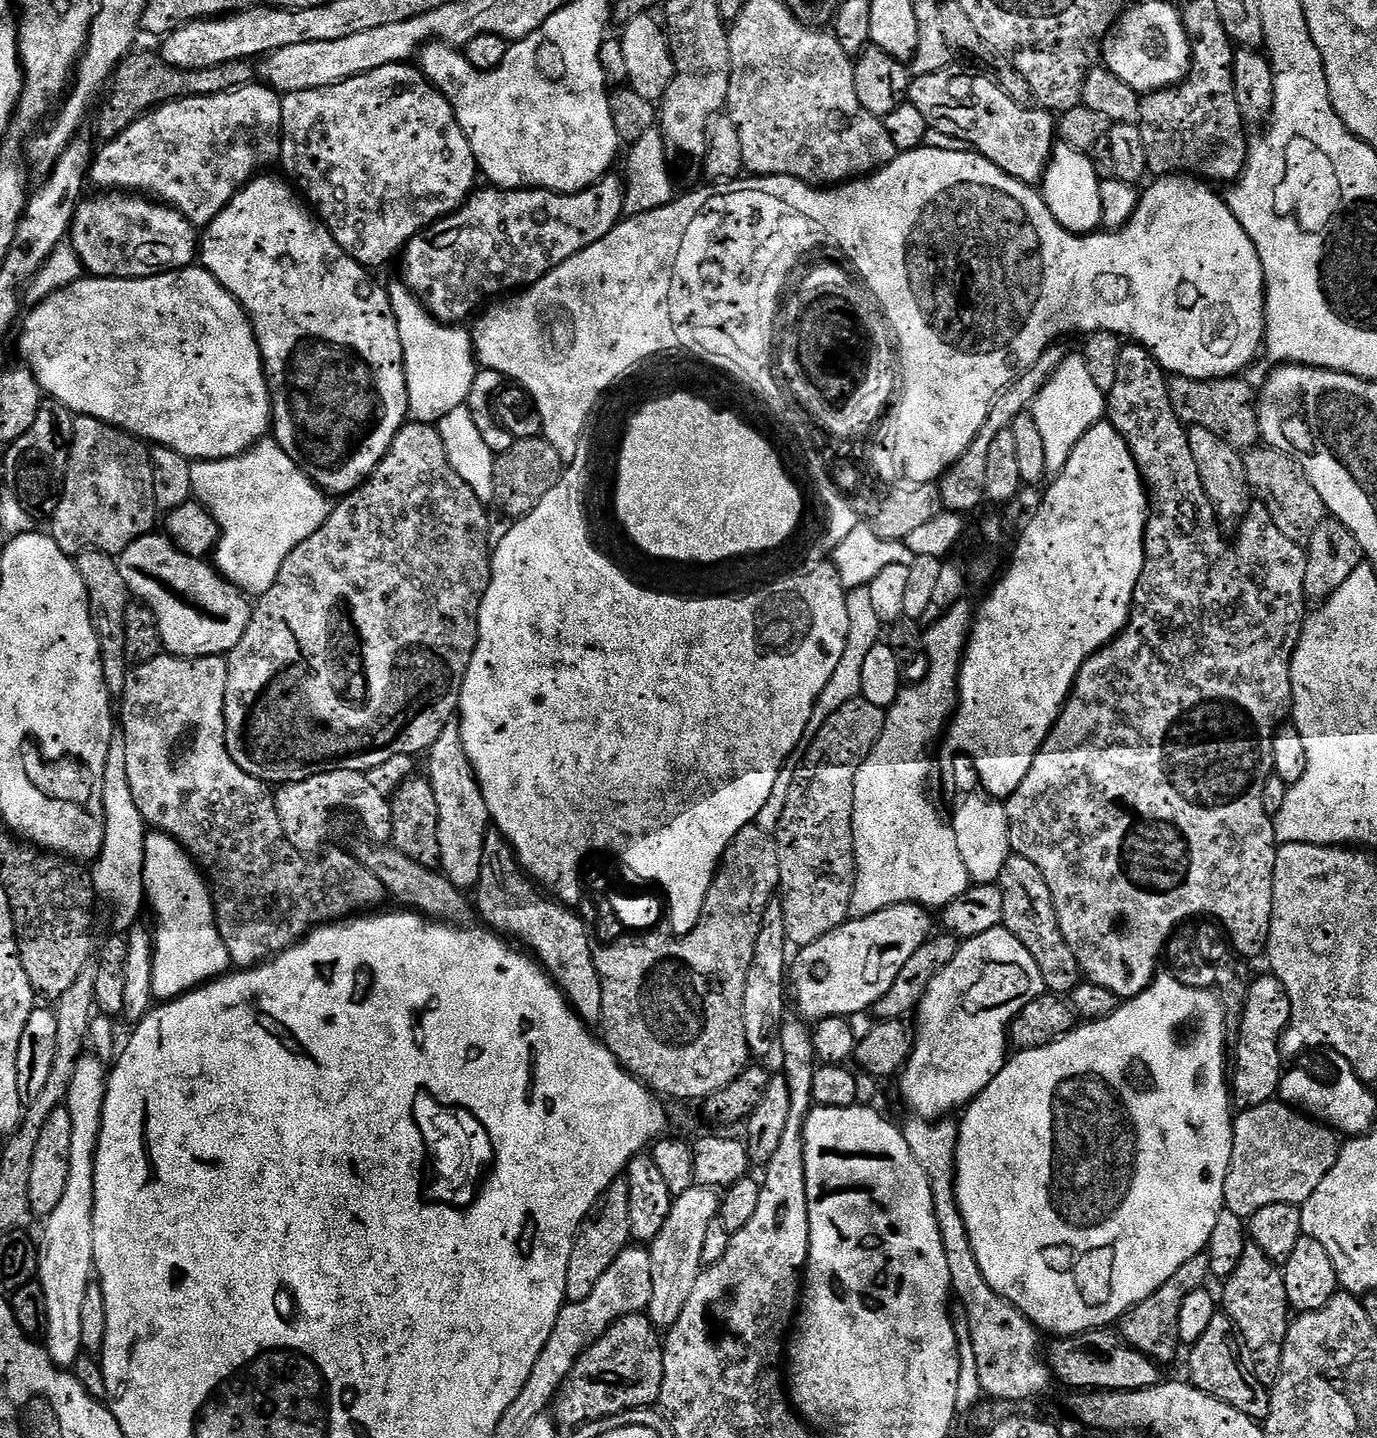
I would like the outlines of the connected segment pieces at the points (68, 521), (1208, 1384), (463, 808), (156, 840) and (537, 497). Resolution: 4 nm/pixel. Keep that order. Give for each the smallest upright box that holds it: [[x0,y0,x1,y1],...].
[[50,416,158,557],[1187,1314,1270,1422],[426,763,490,890],[144,830,230,1002],[492,438,566,518]]

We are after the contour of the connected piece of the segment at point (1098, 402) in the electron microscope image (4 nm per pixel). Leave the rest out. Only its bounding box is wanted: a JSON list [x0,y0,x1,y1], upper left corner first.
[1030,354,1106,477]

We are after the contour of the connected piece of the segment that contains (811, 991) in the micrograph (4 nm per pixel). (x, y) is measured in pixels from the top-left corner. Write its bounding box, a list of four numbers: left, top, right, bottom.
[790,904,934,1022]

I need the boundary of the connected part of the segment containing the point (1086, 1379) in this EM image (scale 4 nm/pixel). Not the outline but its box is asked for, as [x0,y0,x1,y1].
[1046,1328,1161,1392]

